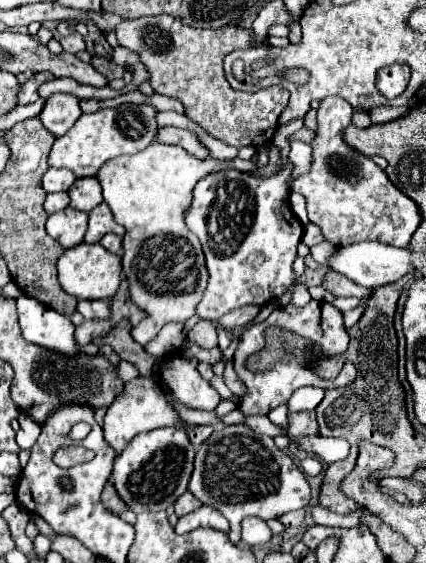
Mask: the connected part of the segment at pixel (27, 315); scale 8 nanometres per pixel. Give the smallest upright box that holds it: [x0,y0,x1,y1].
[17,294,81,356]

